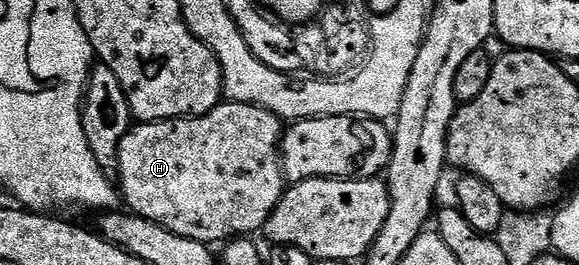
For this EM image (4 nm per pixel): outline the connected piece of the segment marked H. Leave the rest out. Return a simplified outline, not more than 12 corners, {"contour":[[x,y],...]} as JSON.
{"contour":[[250,103],[137,123],[132,214],[221,245],[287,190],[283,121]]}

